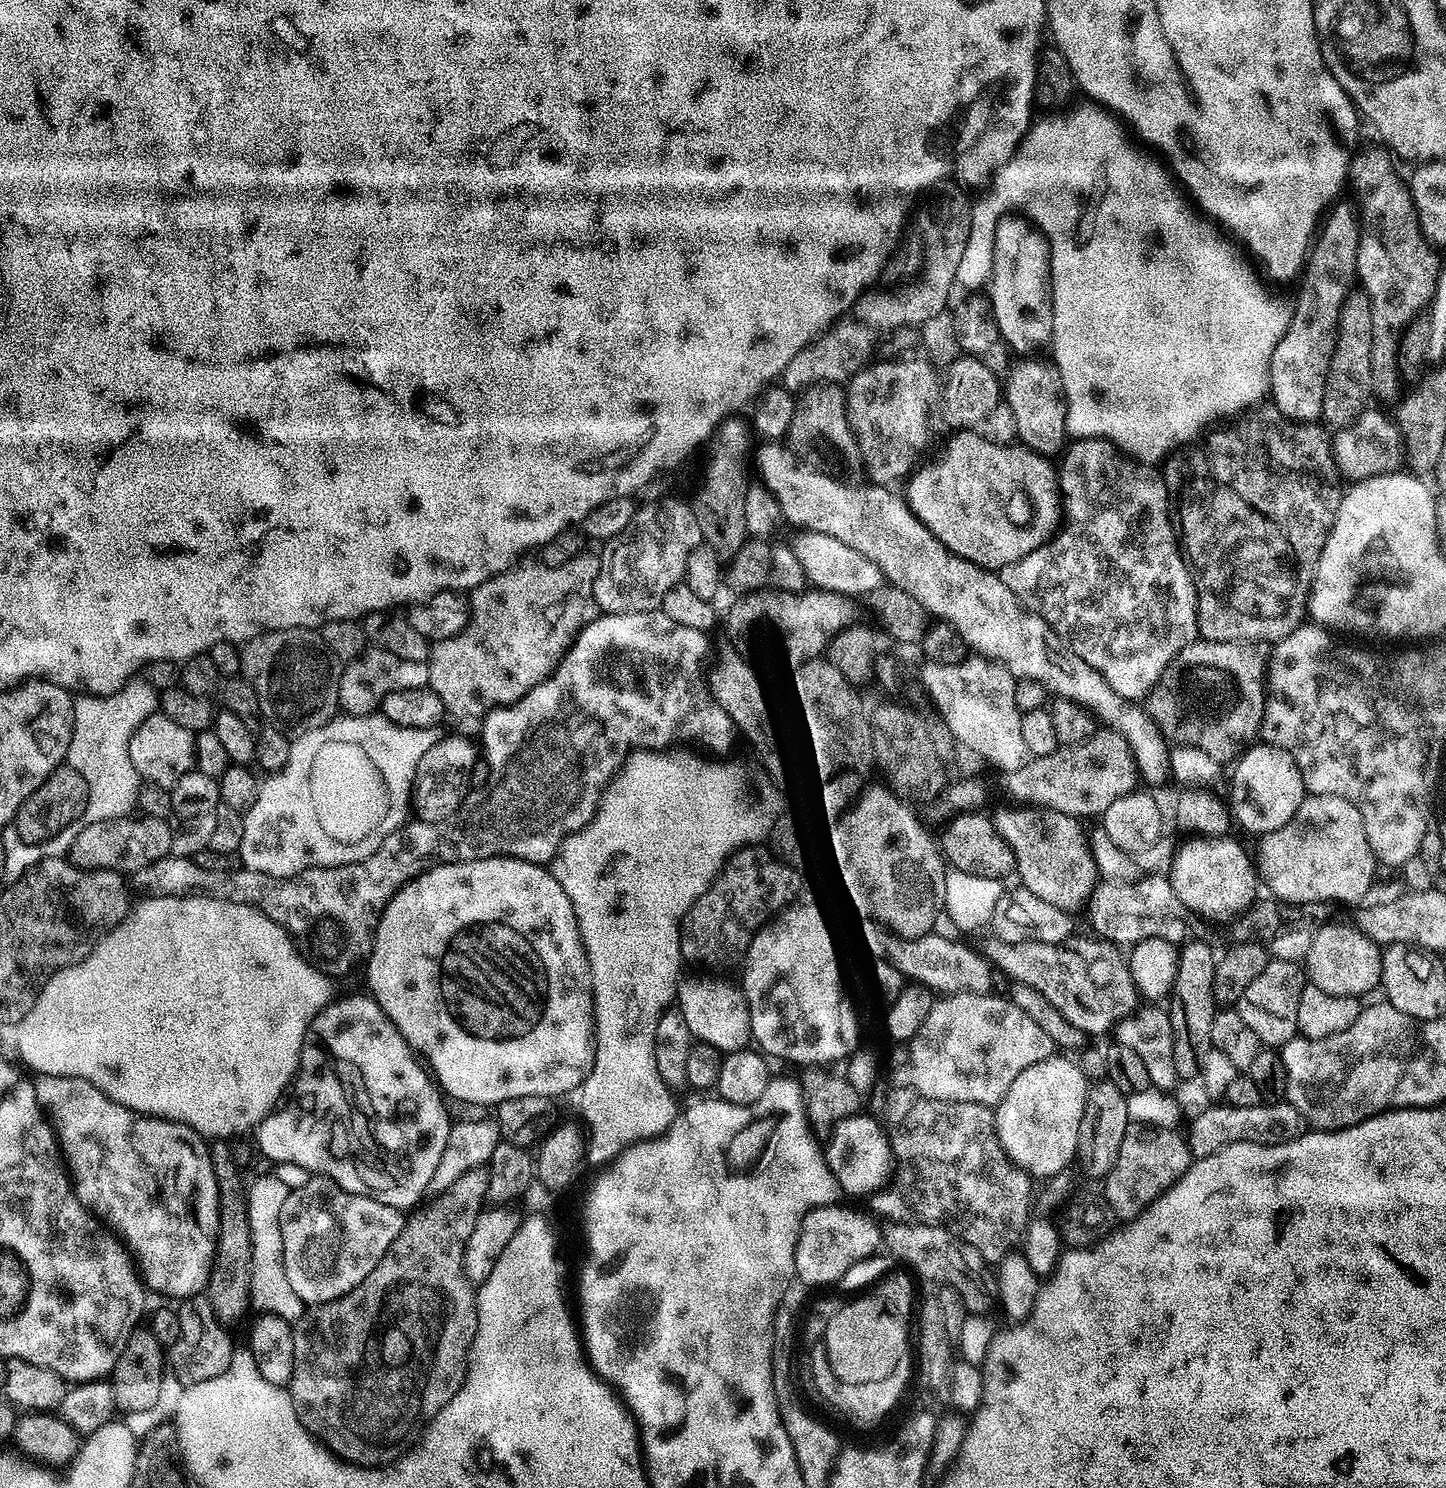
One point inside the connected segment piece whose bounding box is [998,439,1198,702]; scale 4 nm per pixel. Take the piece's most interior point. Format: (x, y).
(1114, 584)

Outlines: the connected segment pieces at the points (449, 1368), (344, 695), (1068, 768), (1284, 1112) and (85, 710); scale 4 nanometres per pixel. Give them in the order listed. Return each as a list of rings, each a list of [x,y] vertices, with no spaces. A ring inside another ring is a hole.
[[[475,1168],[462,1174],[462,1178],[458,1178],[458,1182],[454,1182],[454,1186],[439,1193],[435,1199],[436,1201],[424,1213],[416,1210],[405,1219],[404,1229],[400,1231],[398,1238],[394,1238],[390,1250],[386,1250],[386,1254],[378,1262],[378,1266],[374,1266],[374,1270],[370,1270],[370,1274],[366,1274],[366,1278],[362,1278],[362,1282],[358,1282],[358,1286],[354,1286],[354,1290],[342,1294],[342,1298],[337,1300],[309,1307],[304,1315],[295,1321],[292,1328],[292,1337],[294,1338],[294,1370],[290,1385],[292,1404],[296,1408],[298,1418],[304,1423],[304,1427],[333,1456],[349,1464],[380,1466],[391,1461],[394,1456],[392,1447],[399,1440],[406,1439],[415,1428],[417,1430],[423,1429],[428,1421],[433,1420],[458,1394],[458,1390],[464,1386],[464,1377],[468,1375],[468,1351],[471,1350],[476,1337],[477,1289],[464,1276],[464,1251],[468,1239],[474,1234],[474,1222],[478,1222],[480,1213],[486,1208],[488,1200],[487,1171],[484,1168]]]
[[[375,646],[347,661],[339,669],[338,679],[334,685],[334,696],[340,699],[345,713],[350,716],[367,716],[375,713],[386,698],[394,690],[410,690],[422,688],[428,683],[427,663],[410,662],[406,658],[398,658],[398,654],[390,654]]]
[[[1109,730],[1097,731],[1081,744],[1063,745],[1054,754],[1029,759],[1009,780],[1012,781],[1008,788],[1020,799],[1017,801],[1077,818],[1099,817],[1110,802],[1138,788],[1138,773],[1131,748],[1122,734]]]
[[[1223,1102],[1208,1106],[1192,1120],[1186,1131],[1188,1148],[1193,1157],[1209,1156],[1222,1150],[1226,1144],[1254,1142],[1255,1144],[1285,1144],[1303,1136],[1306,1131],[1304,1115],[1287,1102],[1262,1102],[1258,1106],[1230,1106]]]
[[[133,678],[125,682],[122,690],[105,696],[80,694],[72,701],[72,744],[68,748],[70,767],[78,770],[88,783],[88,805],[83,819],[89,824],[113,820],[129,815],[136,808],[136,796],[140,792],[141,779],[130,762],[130,738],[146,718],[158,708],[157,689],[150,687],[143,678]]]

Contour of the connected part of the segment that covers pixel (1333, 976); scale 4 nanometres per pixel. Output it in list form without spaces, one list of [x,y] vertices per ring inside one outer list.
[[[1324,924],[1313,936],[1311,933],[1306,948],[1306,976],[1311,984],[1326,994],[1360,998],[1363,992],[1379,985],[1381,955],[1381,945],[1366,938],[1355,927],[1339,928],[1336,924]]]

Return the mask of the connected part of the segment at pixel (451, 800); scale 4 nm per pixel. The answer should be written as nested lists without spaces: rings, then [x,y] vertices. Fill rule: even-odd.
[[[448,736],[445,740],[443,737],[437,739],[436,744],[426,750],[426,754],[422,754],[422,762],[418,762],[416,767],[410,793],[410,808],[415,819],[438,822],[458,810],[466,795],[464,771],[474,767],[476,760],[478,764],[478,744],[475,739],[472,740],[464,736]]]

